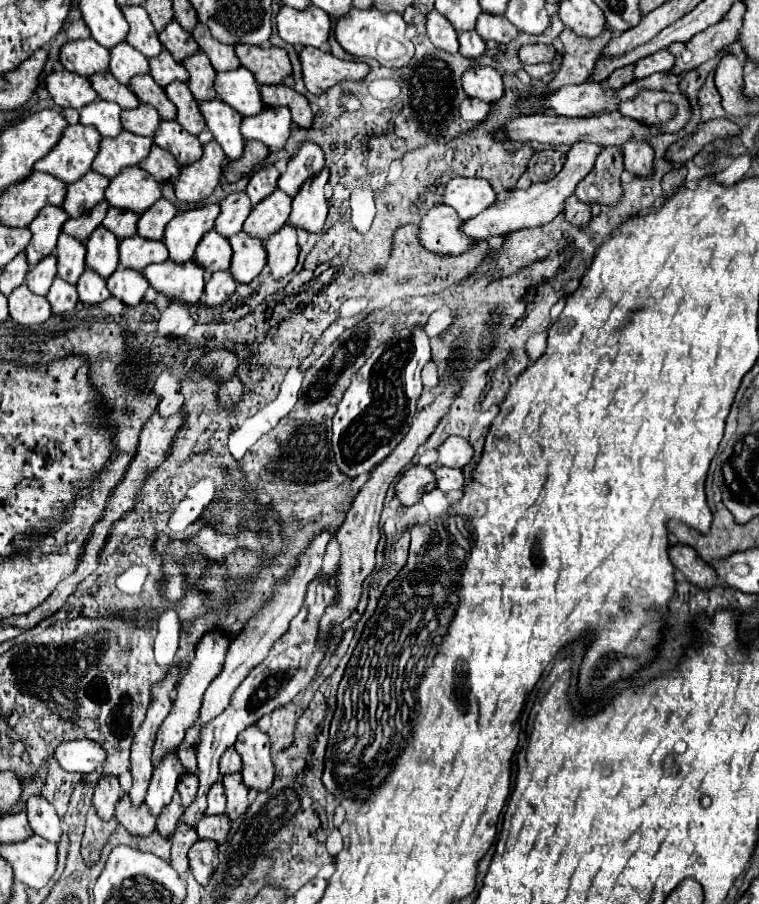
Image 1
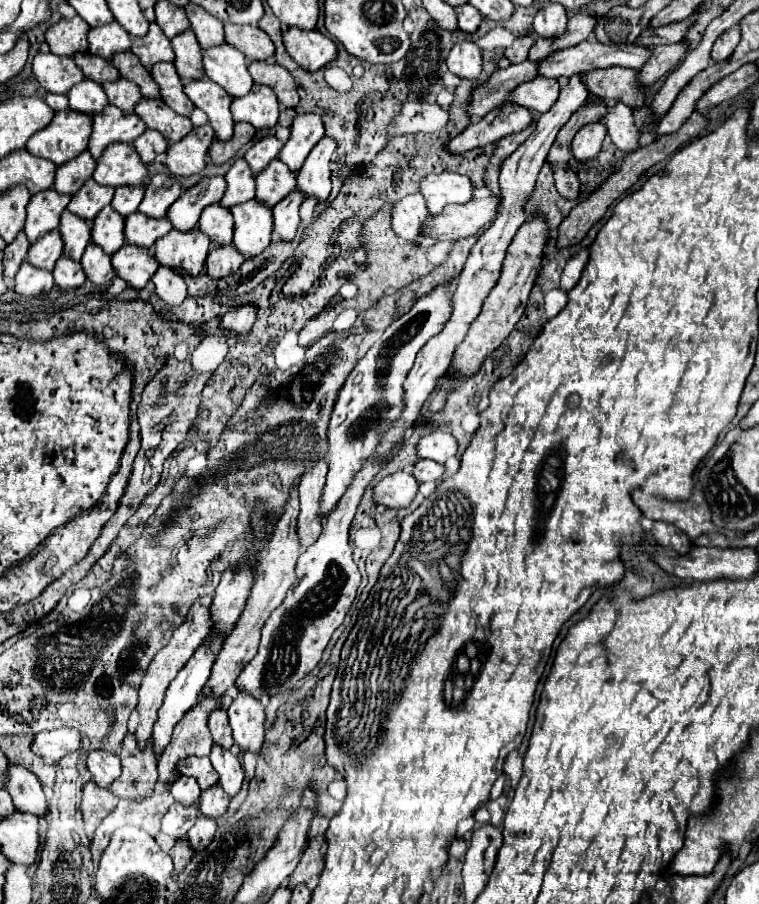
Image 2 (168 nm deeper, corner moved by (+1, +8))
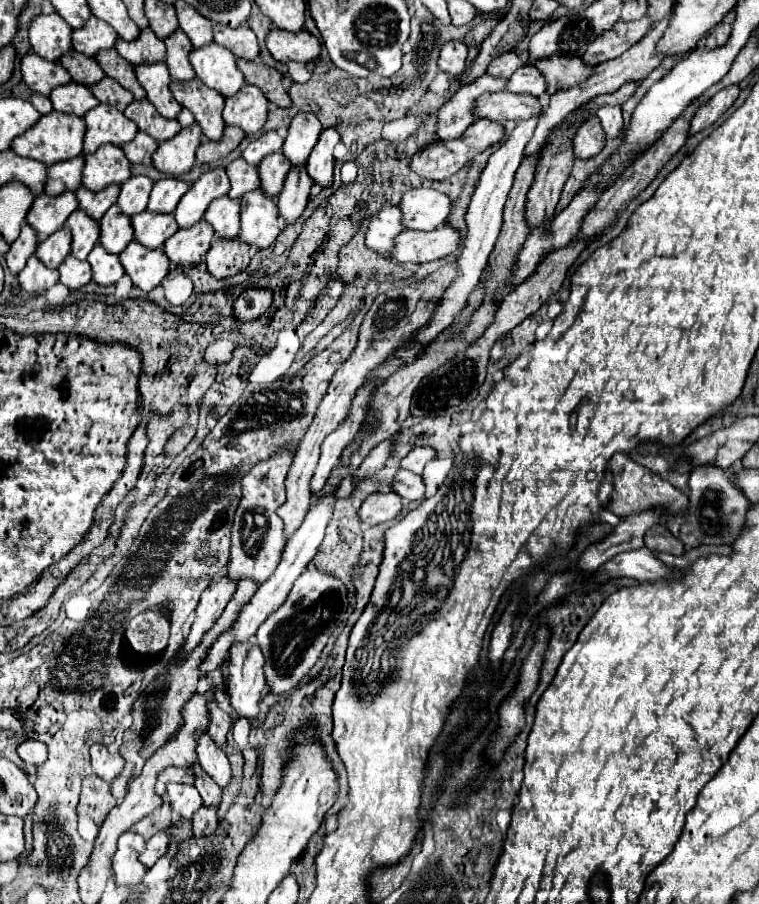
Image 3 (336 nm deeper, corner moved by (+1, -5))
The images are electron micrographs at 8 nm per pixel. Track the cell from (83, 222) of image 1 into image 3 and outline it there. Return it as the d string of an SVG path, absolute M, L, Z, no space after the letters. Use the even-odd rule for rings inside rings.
M116 183L108 185L106 189L100 189L100 191L88 191L84 187L76 189L76 197L78 197L80 207L96 221L100 221L102 215L116 203L118 193L120 193L120 185L116 185Z

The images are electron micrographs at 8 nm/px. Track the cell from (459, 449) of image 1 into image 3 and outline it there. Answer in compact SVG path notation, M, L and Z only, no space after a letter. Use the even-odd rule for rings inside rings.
M414 447L402 461L400 461L400 469L408 469L416 475L422 475L424 465L434 459L436 451L432 447Z

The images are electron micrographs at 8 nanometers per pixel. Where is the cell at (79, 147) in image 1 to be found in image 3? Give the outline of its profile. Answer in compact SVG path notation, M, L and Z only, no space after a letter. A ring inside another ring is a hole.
M52 111L48 115L42 115L40 121L36 121L28 131L18 135L12 141L12 149L20 157L38 159L48 167L52 165L52 161L64 161L66 157L78 157L82 153L82 139L84 139L84 119L82 117Z

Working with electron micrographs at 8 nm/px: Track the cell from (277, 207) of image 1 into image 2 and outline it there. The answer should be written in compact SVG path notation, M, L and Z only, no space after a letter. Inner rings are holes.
M280 160L272 162L274 164L268 164L268 168L256 176L256 200L268 208L274 208L296 188L296 176L288 172Z

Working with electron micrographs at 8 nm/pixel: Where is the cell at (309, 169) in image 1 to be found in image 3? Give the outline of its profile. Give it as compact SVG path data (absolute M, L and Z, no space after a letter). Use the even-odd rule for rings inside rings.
M298 113L290 127L288 137L284 141L284 155L292 165L304 165L308 161L308 153L314 149L318 137L320 137L320 121L314 113Z

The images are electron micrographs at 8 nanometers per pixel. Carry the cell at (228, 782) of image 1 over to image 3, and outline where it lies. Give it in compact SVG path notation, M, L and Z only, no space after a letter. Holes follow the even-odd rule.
M202 733L196 741L196 755L200 767L220 785L224 787L230 781L230 763L222 747L218 747L208 733Z

